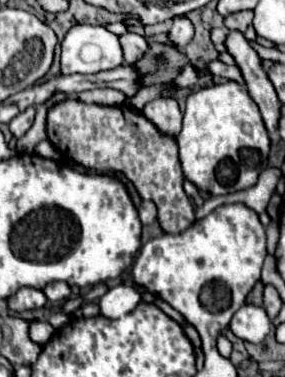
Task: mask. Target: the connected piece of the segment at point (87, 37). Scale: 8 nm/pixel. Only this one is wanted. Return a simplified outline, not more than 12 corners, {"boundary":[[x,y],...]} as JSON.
{"boundary":[[75,25],[61,43],[61,75],[123,65],[119,35]]}

